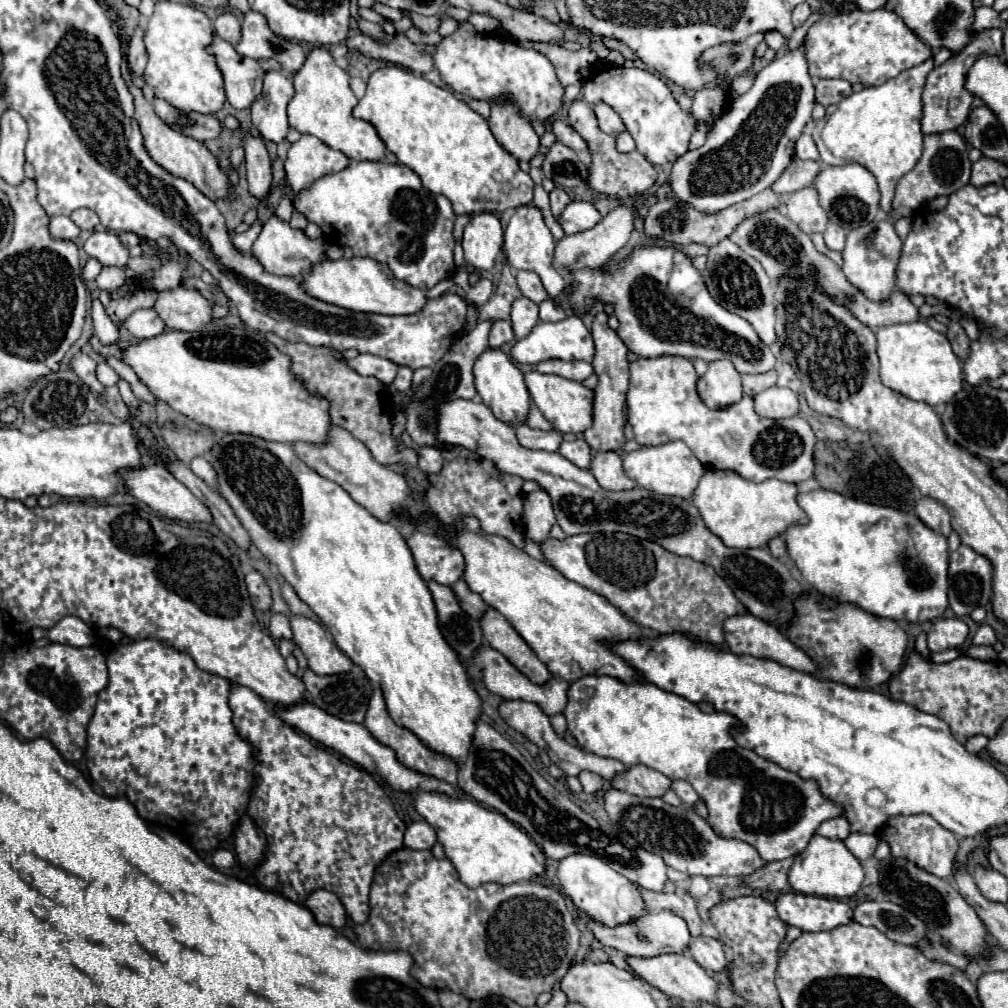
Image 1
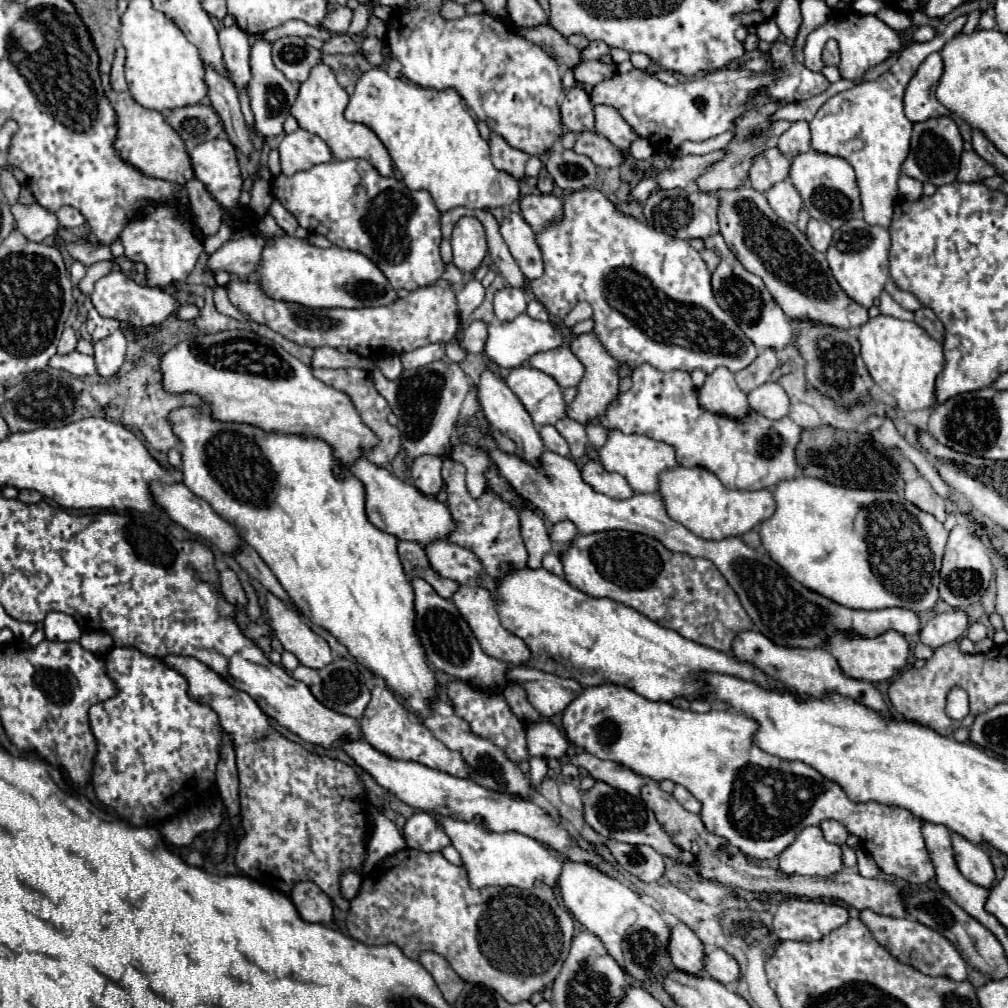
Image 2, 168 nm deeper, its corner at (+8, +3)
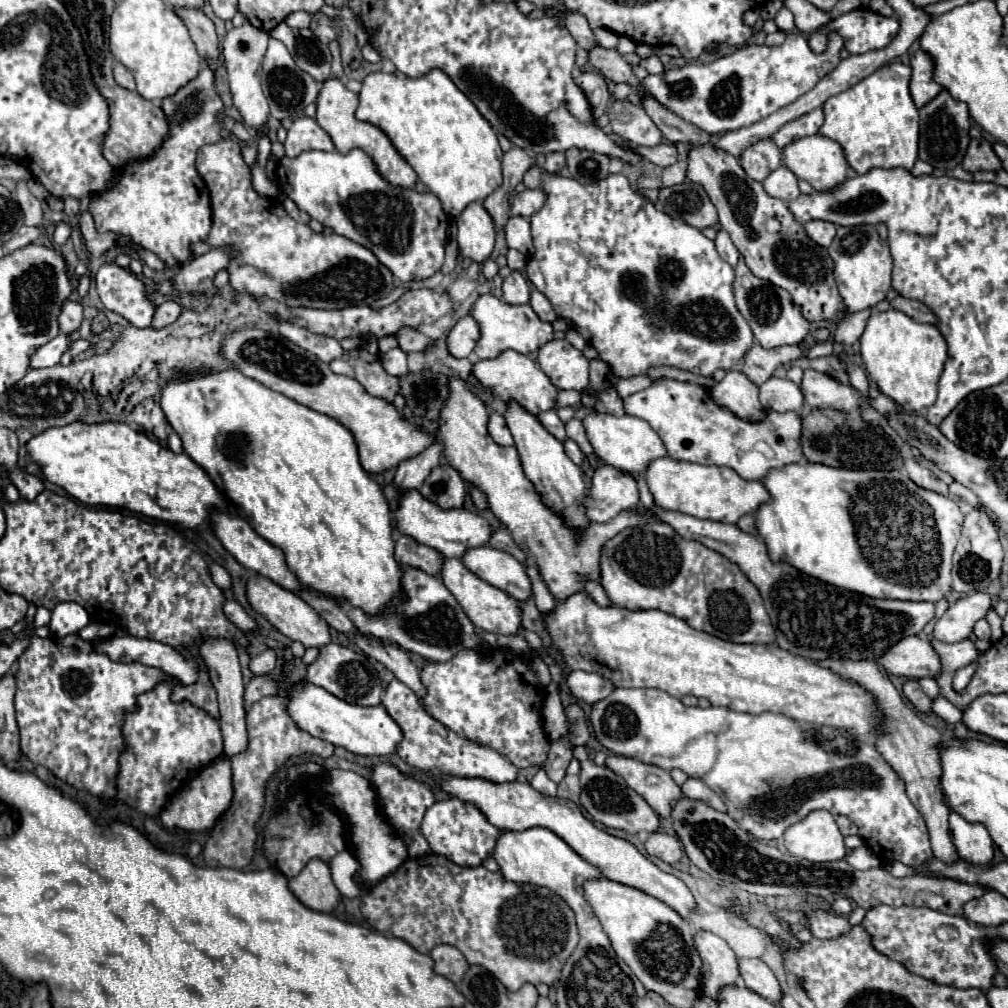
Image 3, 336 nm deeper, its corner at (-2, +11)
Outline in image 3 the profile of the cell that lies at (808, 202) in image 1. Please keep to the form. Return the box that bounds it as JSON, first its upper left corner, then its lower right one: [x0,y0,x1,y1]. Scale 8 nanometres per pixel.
[762,167,800,201]

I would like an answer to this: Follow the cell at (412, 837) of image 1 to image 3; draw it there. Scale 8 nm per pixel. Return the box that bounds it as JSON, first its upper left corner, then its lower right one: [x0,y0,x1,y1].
[422,797,502,867]

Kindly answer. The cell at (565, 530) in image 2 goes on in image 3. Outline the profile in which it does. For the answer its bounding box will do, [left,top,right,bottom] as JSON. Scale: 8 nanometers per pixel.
[584,465,638,523]

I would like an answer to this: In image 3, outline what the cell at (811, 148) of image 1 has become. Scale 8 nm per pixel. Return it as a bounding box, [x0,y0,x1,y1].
[770,109,824,147]

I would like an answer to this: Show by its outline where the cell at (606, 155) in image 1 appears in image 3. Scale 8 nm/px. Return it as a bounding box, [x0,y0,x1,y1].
[576,71,610,117]

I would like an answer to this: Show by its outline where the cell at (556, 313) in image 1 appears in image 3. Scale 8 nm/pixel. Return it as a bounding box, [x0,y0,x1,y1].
[530,289,556,323]

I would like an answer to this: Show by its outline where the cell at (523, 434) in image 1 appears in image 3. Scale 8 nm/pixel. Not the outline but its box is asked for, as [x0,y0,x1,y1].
[488,411,514,445]

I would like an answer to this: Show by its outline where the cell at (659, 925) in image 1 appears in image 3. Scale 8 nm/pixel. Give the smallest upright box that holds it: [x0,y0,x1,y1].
[694,931,740,1001]

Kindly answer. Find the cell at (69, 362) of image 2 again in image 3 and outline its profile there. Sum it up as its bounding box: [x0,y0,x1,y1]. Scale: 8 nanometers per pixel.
[30,333,70,369]

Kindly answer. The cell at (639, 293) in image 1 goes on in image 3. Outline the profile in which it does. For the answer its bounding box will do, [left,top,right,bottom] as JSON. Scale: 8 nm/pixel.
[526,169,754,379]

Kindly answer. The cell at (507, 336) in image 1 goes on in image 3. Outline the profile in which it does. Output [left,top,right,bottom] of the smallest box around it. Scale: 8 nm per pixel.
[446,315,480,359]

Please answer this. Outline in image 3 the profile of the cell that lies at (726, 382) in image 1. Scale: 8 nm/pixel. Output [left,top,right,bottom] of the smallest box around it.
[710,371,766,421]

